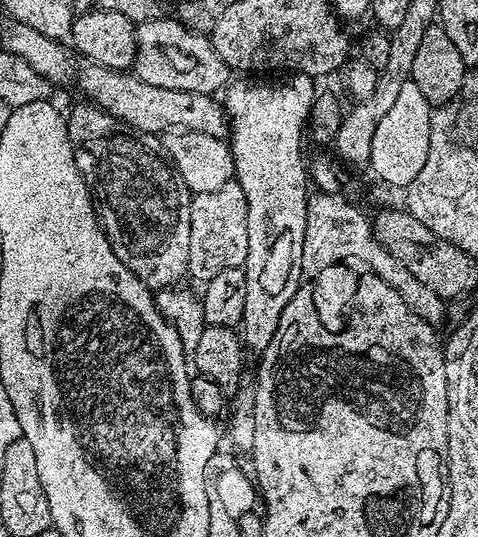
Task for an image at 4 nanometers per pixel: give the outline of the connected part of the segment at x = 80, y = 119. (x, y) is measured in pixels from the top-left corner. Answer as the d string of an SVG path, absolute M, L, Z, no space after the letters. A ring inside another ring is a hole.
M81 101L81 104L73 112L68 112L67 122L75 165L83 177L83 181L89 187L89 196L93 199L93 211L97 215L97 224L103 229L103 233L107 237L107 241L111 245L115 257L119 257L119 261L123 261L123 265L127 265L127 269L131 269L131 273L135 273L135 277L139 277L139 281L143 281L143 285L149 288L150 291L161 293L166 289L176 288L180 284L177 282L183 277L186 278L189 270L189 254L191 253L191 201L194 194L183 181L181 174L173 167L173 163L169 159L169 150L161 144L158 136L151 133L143 133L139 129L135 129L115 117L111 117L106 111L100 111L98 107L93 106L88 101Z

